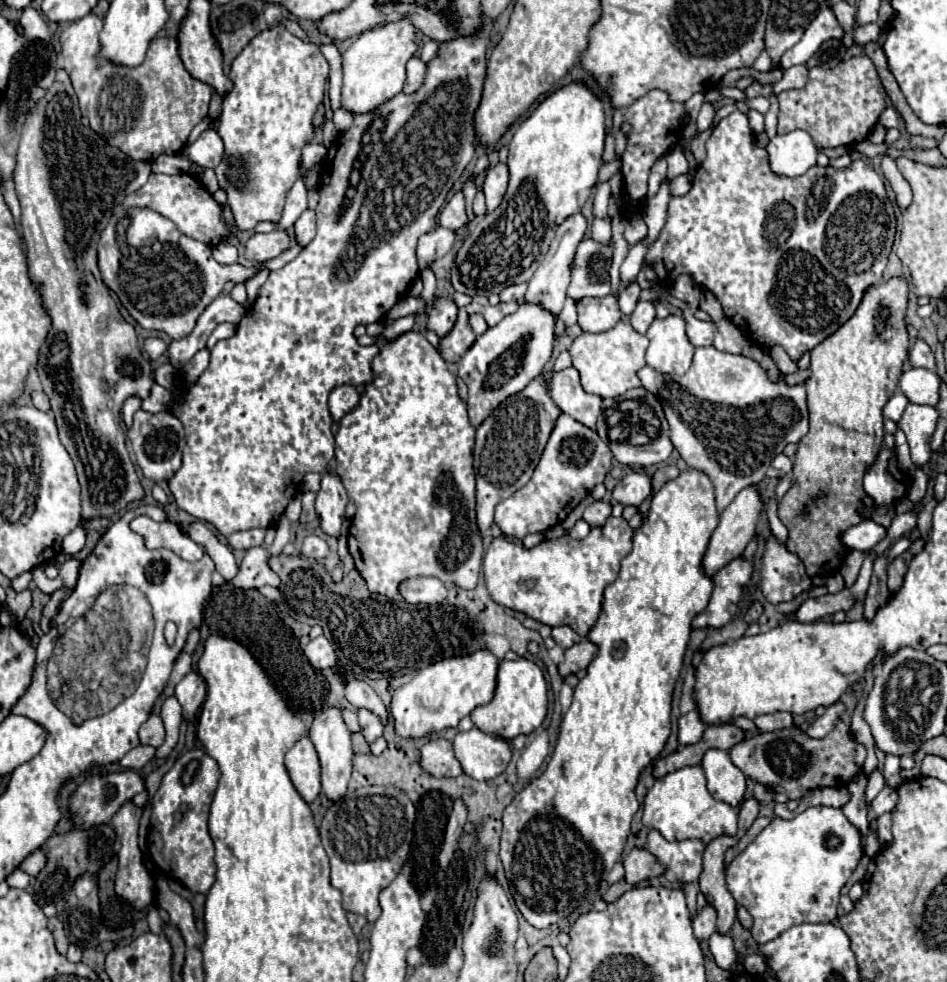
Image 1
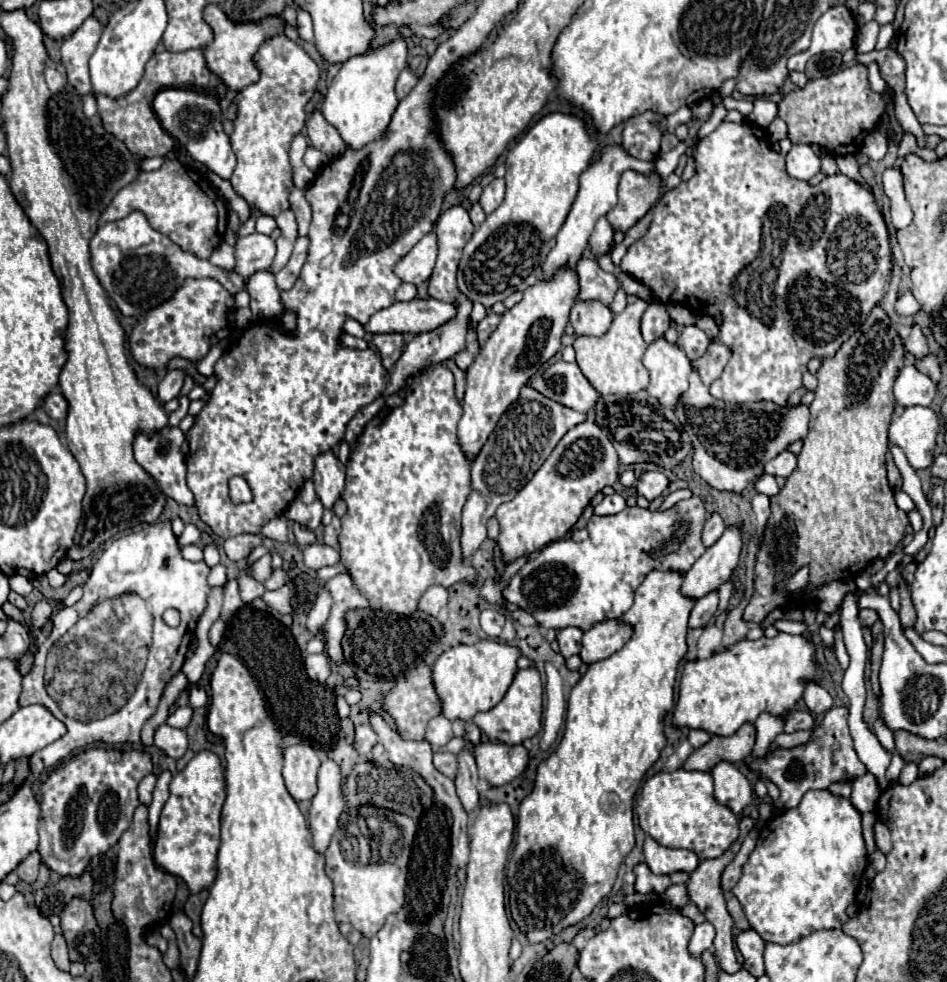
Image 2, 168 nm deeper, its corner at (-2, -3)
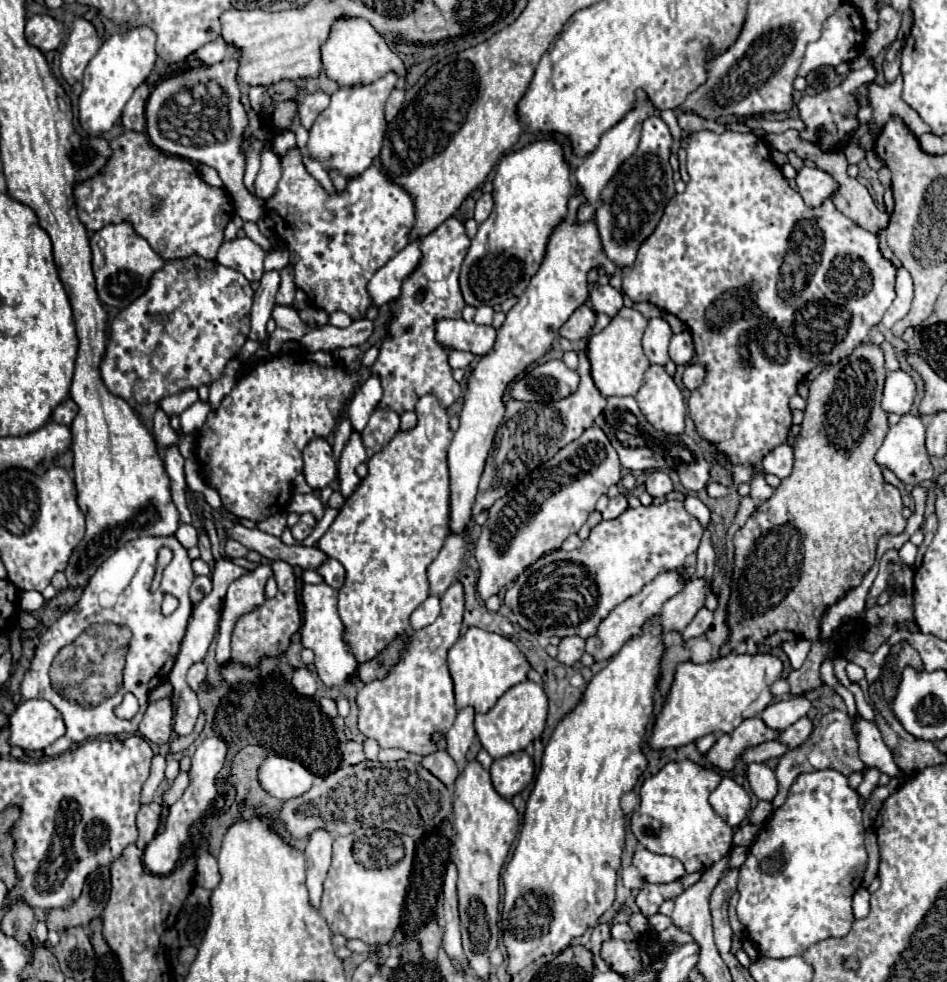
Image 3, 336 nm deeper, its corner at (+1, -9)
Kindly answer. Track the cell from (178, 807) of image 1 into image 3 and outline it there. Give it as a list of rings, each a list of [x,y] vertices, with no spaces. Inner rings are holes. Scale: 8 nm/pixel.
[[[212,735],[206,737],[198,747],[196,753],[192,757],[192,767],[190,767],[190,787],[184,791],[184,795],[170,807],[170,813],[166,817],[166,829],[160,831],[146,847],[144,853],[144,865],[156,873],[156,875],[168,875],[170,871],[174,871],[178,867],[178,863],[182,861],[184,855],[184,847],[190,839],[190,827],[194,823],[198,823],[210,809],[212,801],[216,801],[218,797],[218,789],[216,789],[216,775],[220,773],[220,769],[226,763],[226,753],[228,753],[228,743],[224,737],[220,735]]]

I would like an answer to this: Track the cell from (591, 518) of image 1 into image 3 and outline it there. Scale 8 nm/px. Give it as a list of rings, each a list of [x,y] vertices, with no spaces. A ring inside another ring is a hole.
[[[620,493],[620,495],[616,495],[616,497],[610,499],[610,503],[608,503],[606,511],[602,513],[602,517],[604,517],[604,519],[616,519],[616,517],[622,515],[626,509],[628,509],[628,499]]]

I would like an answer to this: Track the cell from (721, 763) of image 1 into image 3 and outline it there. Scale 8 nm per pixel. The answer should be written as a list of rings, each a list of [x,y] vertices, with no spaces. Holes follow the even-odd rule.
[[[724,777],[710,793],[710,805],[730,827],[736,829],[750,811],[750,797],[734,779]]]

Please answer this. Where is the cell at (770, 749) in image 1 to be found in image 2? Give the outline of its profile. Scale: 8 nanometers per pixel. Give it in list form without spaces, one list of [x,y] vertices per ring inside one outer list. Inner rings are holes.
[[[833,707],[827,711],[823,723],[813,729],[813,739],[809,739],[805,745],[793,747],[793,749],[773,749],[765,757],[753,757],[749,763],[749,769],[755,771],[763,781],[771,781],[779,787],[781,809],[791,809],[801,803],[801,797],[809,789],[827,789],[831,783],[837,781],[853,781],[867,773],[865,765],[859,761],[853,739],[849,735],[847,727],[847,715],[849,711],[845,707]]]

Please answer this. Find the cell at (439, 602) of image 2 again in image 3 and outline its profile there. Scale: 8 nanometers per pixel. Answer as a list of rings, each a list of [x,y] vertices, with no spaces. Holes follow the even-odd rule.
[[[428,597],[412,615],[410,615],[410,627],[414,631],[434,623],[434,619],[440,615],[440,599],[438,597]]]

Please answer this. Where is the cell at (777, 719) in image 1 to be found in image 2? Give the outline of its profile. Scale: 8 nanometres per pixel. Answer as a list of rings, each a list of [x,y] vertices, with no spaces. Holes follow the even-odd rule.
[[[791,711],[785,715],[785,727],[783,733],[795,733],[799,729],[811,729],[813,727],[813,717],[803,711]]]

